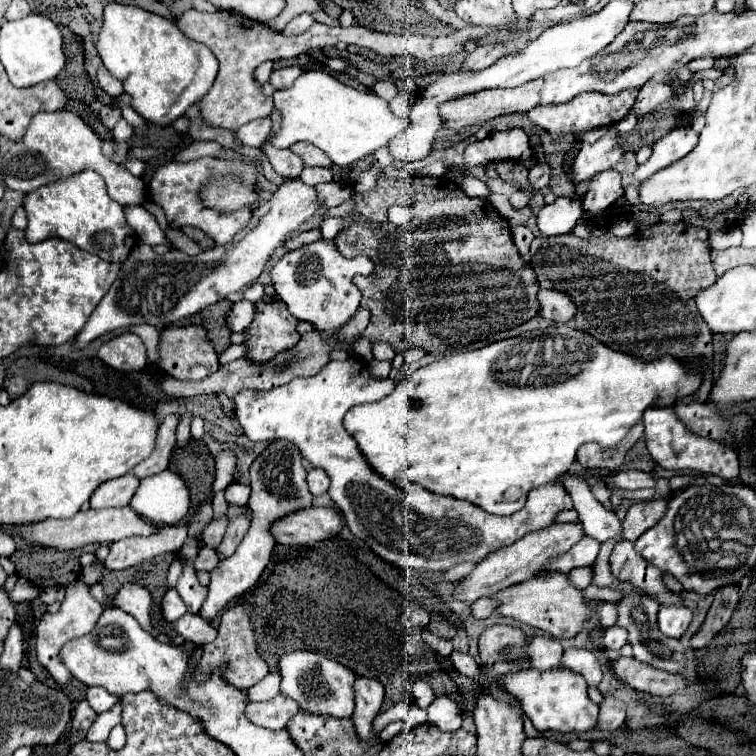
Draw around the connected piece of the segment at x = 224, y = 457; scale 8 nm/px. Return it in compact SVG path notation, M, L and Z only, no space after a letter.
M220 450L216 454L216 480L212 494L224 490L234 480L234 466L236 466L236 456L232 450Z

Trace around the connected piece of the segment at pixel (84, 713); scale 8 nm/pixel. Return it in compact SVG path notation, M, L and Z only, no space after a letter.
M82 700L76 710L74 710L74 716L72 716L72 722L70 722L70 744L76 744L80 740L84 740L88 728L92 726L92 722L96 720L96 712L90 708L90 704L86 700Z

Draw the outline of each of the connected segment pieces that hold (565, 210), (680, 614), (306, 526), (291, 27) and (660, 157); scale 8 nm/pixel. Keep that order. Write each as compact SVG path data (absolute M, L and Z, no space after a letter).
M588 180L576 186L578 200L556 198L554 204L540 208L540 212L536 214L536 220L538 220L538 228L542 236L558 236L558 234L568 234L574 230L574 226L578 224L582 216L580 198L586 194L586 190L588 190Z
M660 606L658 630L670 638L680 638L692 620L692 612L686 606Z
M306 508L278 520L272 526L276 542L286 546L312 546L334 538L344 528L344 518L336 508Z
M298 14L296 18L292 18L292 20L286 24L286 28L282 30L282 34L286 34L286 36L302 34L302 32L310 30L310 26L312 26L314 22L316 22L316 20L314 20L310 14Z
M690 126L672 130L670 134L666 134L662 140L658 140L654 144L654 152L652 152L650 160L644 166L636 168L636 172L634 172L636 180L646 180L646 178L654 176L658 170L678 162L682 156L692 152L696 142L698 142L698 134L694 134L694 130Z

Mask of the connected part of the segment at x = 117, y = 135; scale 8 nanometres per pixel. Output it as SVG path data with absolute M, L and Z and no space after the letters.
M121 119L112 130L113 138L116 142L127 142L133 134L133 128Z

